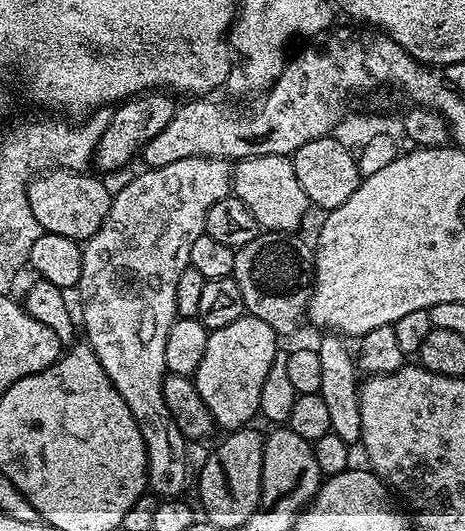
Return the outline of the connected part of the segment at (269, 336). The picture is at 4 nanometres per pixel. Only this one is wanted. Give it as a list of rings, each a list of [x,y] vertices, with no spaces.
[[[244,316],[217,328],[207,335],[205,356],[193,376],[195,391],[201,396],[205,408],[209,408],[216,427],[223,432],[242,430],[251,417],[259,414],[261,387],[273,360],[277,357],[275,350],[277,335],[265,320]]]

